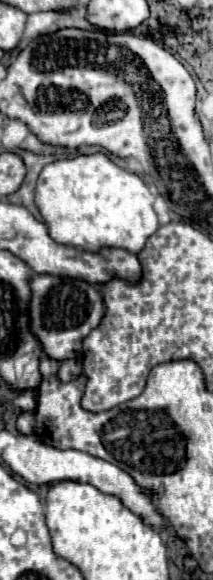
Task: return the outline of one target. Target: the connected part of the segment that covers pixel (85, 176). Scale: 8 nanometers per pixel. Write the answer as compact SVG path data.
M106 154L76 156L44 166L36 186L36 206L48 226L50 238L62 246L82 248L86 252L100 252L102 248L126 248L138 254L146 240L158 230L158 214L152 208L154 196L148 186L132 172L118 168Z

